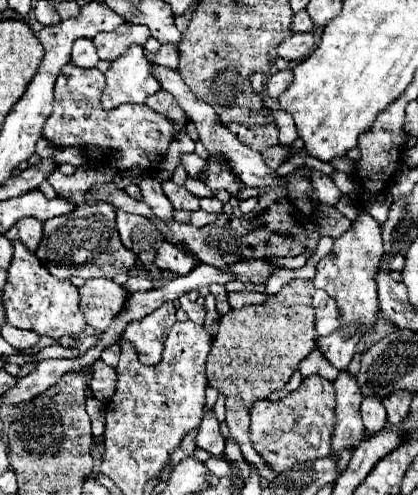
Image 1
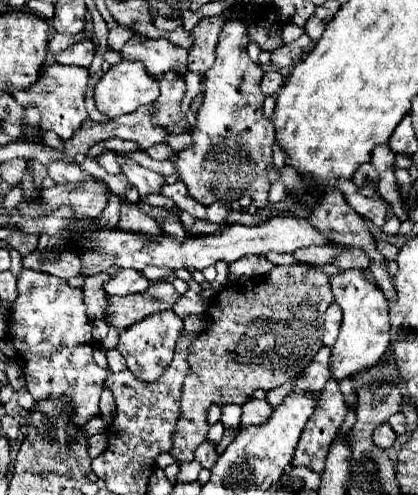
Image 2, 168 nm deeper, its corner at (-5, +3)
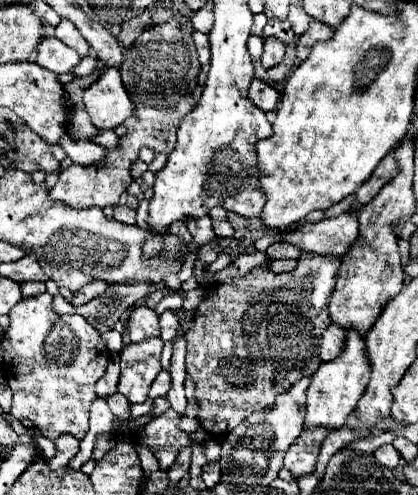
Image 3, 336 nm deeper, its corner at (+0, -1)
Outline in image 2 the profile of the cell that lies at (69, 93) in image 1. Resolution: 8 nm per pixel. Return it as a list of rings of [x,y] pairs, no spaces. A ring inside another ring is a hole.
[[[52,64],[44,72],[46,72],[44,80],[36,82],[34,86],[30,86],[26,90],[10,90],[10,92],[12,92],[12,96],[16,98],[16,102],[20,106],[36,104],[40,108],[40,112],[42,112],[42,120],[40,120],[42,130],[54,130],[62,140],[70,140],[82,128],[82,124],[88,120],[84,94],[86,94],[86,86],[90,82],[90,70],[80,68],[80,66]]]

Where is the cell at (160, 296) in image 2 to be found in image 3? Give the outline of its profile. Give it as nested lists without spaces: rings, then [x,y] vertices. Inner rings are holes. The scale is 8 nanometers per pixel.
[[[137,306],[127,320],[127,334],[131,342],[147,340],[149,336],[159,336],[159,316],[147,306]]]

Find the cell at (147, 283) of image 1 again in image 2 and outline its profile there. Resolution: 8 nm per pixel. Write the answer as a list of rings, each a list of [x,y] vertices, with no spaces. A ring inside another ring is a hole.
[[[120,270],[118,274],[112,274],[110,280],[106,282],[104,290],[108,294],[118,294],[118,296],[126,296],[126,294],[134,294],[134,292],[146,292],[150,286],[150,282],[144,278],[142,272],[136,270]]]

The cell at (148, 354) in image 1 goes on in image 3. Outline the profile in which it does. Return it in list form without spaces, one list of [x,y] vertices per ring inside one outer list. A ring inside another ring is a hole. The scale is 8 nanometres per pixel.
[[[147,338],[139,344],[129,344],[121,354],[121,378],[117,390],[133,404],[147,400],[149,388],[161,372],[161,338]]]

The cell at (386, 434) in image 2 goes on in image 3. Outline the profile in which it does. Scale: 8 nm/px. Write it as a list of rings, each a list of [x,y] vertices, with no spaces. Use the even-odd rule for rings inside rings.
[[[391,444],[381,446],[381,448],[375,452],[375,458],[377,458],[385,468],[389,468],[389,470],[395,470],[395,468],[401,466],[401,456],[399,456],[399,452],[397,452]]]

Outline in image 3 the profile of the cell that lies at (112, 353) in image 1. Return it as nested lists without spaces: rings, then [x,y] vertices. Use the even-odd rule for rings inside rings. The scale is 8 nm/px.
[[[111,358],[105,376],[103,376],[103,378],[97,382],[97,386],[95,386],[95,394],[97,394],[99,398],[105,398],[105,396],[115,394],[115,392],[117,392],[117,380],[119,380],[117,358]]]

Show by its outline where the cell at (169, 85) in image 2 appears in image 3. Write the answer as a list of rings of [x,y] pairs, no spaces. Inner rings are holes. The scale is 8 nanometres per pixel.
[[[175,16],[163,24],[139,34],[139,38],[125,50],[125,60],[119,66],[123,86],[131,94],[135,112],[123,122],[127,134],[119,138],[117,150],[107,150],[105,164],[91,164],[89,168],[71,164],[59,174],[59,182],[51,190],[51,198],[73,208],[115,206],[119,196],[131,184],[131,166],[139,160],[141,148],[169,154],[175,148],[175,134],[179,122],[195,106],[193,90],[201,72],[197,48],[193,42],[193,24],[187,16]]]

